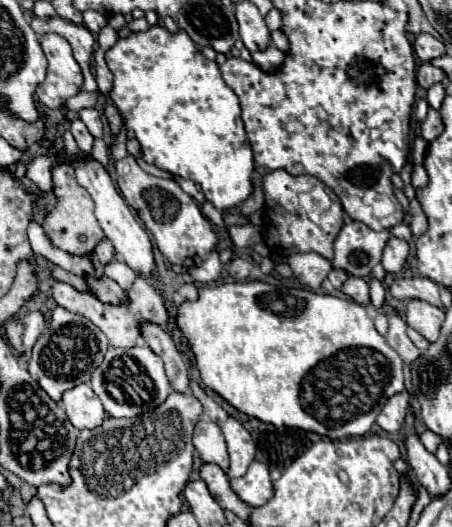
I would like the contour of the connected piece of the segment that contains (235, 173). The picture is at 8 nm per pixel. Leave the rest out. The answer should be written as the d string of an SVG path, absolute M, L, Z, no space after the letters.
M152 26L146 32L122 38L106 52L106 64L114 74L110 102L124 114L128 136L140 142L148 164L198 182L218 210L234 208L250 196L250 190L254 190L254 158L240 120L238 96L224 84L218 64L206 60L184 30L172 34L166 28Z

